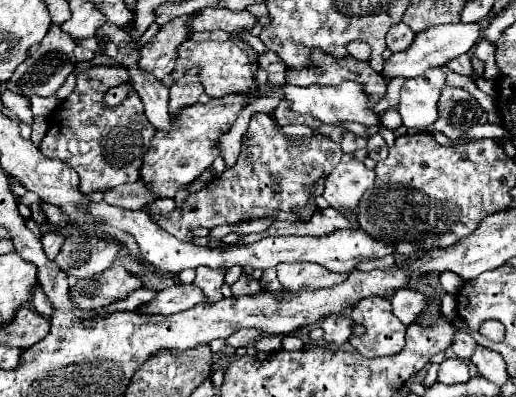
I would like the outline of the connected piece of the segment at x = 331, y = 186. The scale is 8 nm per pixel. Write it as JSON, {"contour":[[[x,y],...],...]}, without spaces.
{"contour":[[[353,159],[339,163],[335,171],[325,181],[325,193],[329,207],[337,209],[343,215],[353,215],[359,205],[359,199],[375,183],[375,171],[367,169],[361,161]]]}

